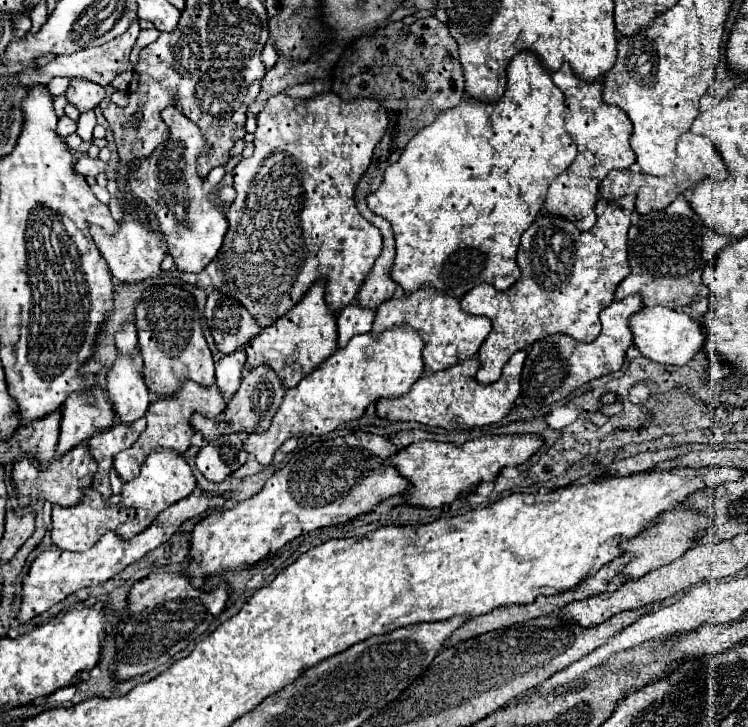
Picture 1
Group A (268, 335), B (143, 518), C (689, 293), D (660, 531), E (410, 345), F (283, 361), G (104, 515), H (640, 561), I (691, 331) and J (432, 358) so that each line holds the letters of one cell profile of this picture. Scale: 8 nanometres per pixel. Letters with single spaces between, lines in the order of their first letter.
A F
B
C
D H
E
G
I
J

